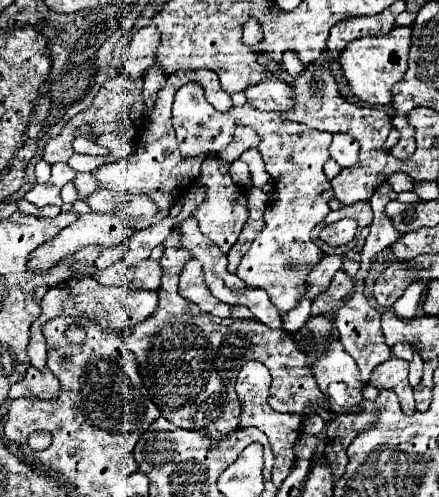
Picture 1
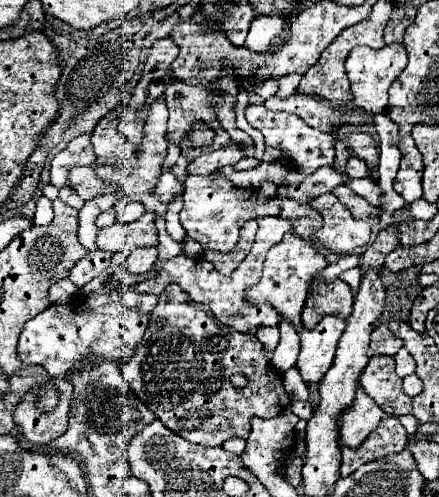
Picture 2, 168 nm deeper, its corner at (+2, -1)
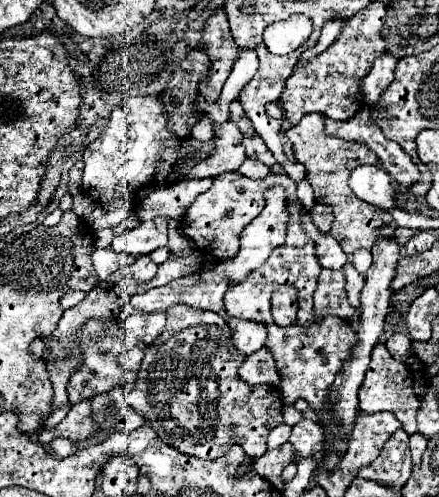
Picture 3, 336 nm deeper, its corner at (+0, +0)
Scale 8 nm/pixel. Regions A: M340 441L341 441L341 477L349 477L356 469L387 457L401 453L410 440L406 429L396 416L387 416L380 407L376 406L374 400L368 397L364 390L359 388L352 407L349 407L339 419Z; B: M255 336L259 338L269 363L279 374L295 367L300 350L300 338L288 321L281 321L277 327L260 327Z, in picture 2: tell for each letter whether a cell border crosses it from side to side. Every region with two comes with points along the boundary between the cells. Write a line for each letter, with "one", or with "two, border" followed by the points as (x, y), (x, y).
A: two, border (386, 415), (358, 447), (353, 449), (345, 445), (341, 446)
B: two, border (277, 325), (279, 339), (272, 352), (271, 360)

